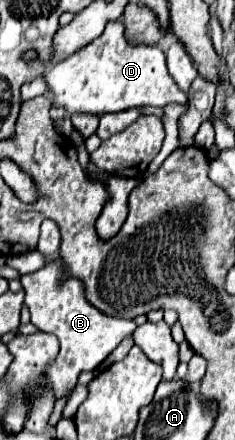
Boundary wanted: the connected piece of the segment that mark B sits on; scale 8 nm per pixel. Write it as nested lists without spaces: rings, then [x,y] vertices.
[[[56,257],[40,271],[22,275],[20,283],[26,291],[24,303],[30,309],[32,323],[44,333],[54,333],[60,341],[56,363],[52,363],[52,369],[48,369],[48,379],[52,379],[52,389],[56,391],[56,397],[62,397],[70,389],[74,389],[80,371],[96,369],[108,357],[108,353],[112,353],[116,345],[124,337],[132,335],[136,329],[134,319],[110,317],[96,309],[86,299],[84,283],[66,273],[66,263],[62,257]]]

